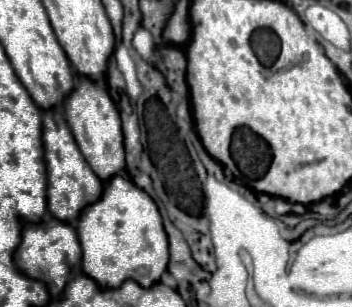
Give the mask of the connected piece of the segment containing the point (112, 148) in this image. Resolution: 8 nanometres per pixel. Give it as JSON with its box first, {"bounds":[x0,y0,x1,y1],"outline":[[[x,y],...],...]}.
{"bounds":[64,77,126,183],"outline":[[[78,77],[78,79],[80,79],[80,85],[64,101],[66,121],[80,147],[80,153],[84,155],[84,159],[88,161],[92,171],[100,177],[102,183],[108,183],[114,175],[118,175],[126,169],[126,151],[124,151],[124,143],[122,143],[120,113],[118,113],[116,105],[112,103],[104,85],[88,81],[84,77]]]}

